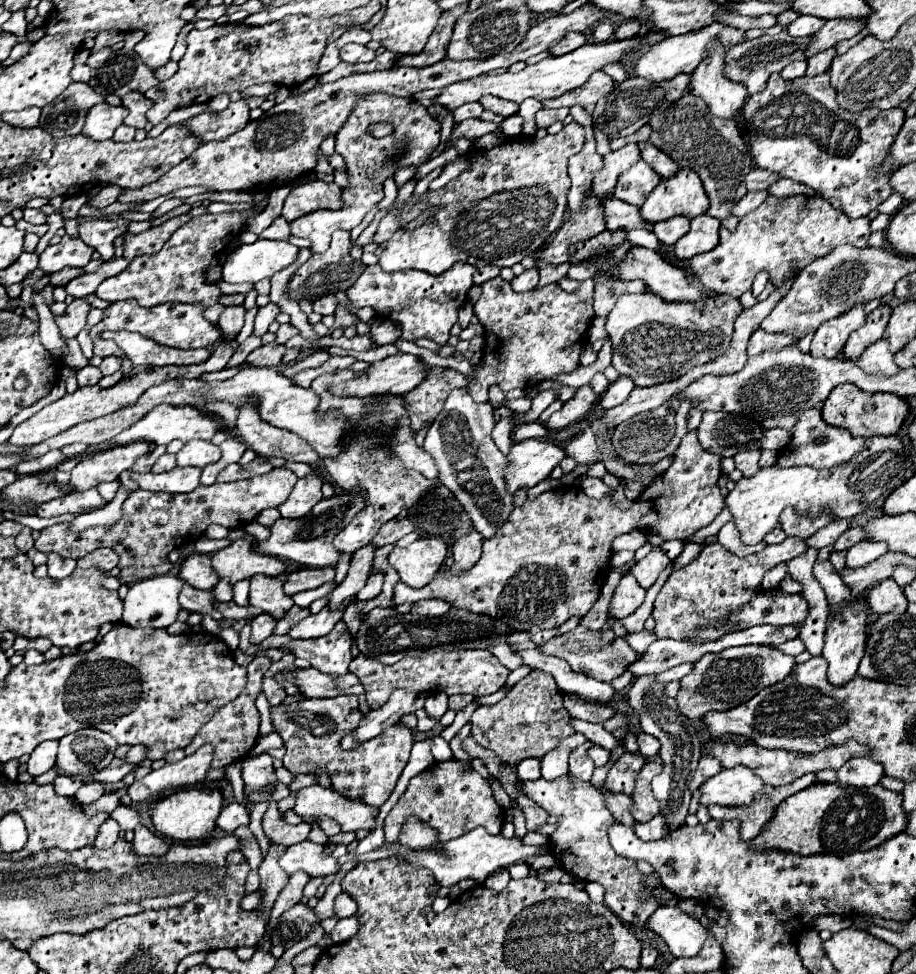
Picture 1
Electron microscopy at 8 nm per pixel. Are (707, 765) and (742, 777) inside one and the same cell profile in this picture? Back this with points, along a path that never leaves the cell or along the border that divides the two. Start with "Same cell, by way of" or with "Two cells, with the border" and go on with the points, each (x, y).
Two cells, with the border (699, 789), (706, 780), (709, 780), (723, 769)

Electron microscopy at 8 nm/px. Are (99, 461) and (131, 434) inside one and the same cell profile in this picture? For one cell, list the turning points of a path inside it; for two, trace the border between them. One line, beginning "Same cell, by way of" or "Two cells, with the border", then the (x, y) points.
Two cells, with the border (87, 454), (103, 451), (103, 449), (108, 449), (115, 445), (134, 443), (138, 440), (145, 440), (148, 443)

